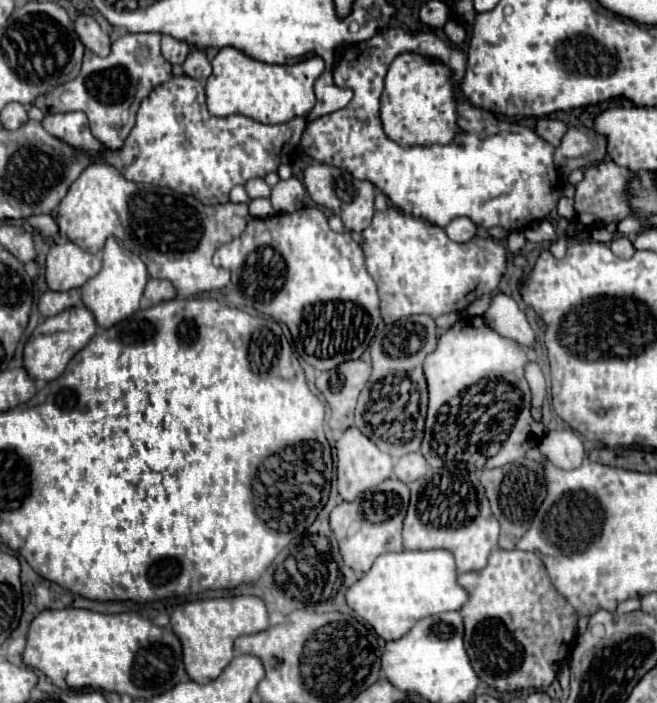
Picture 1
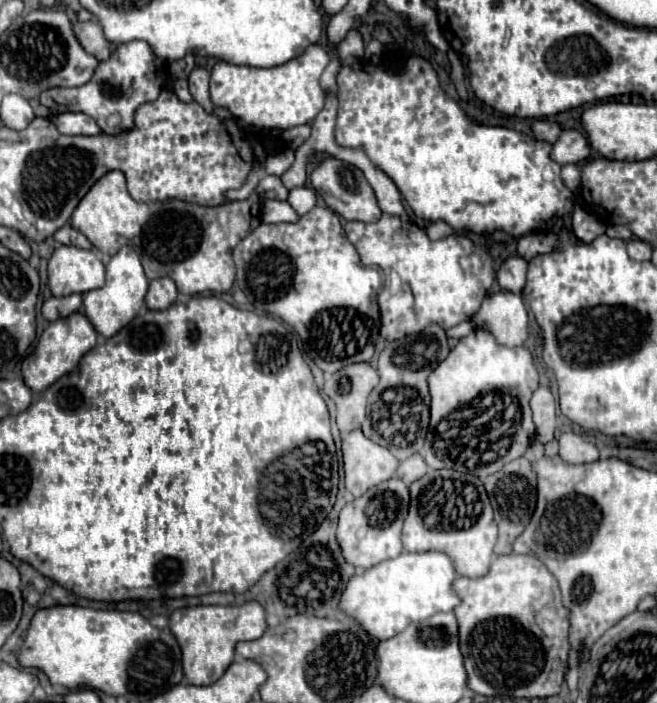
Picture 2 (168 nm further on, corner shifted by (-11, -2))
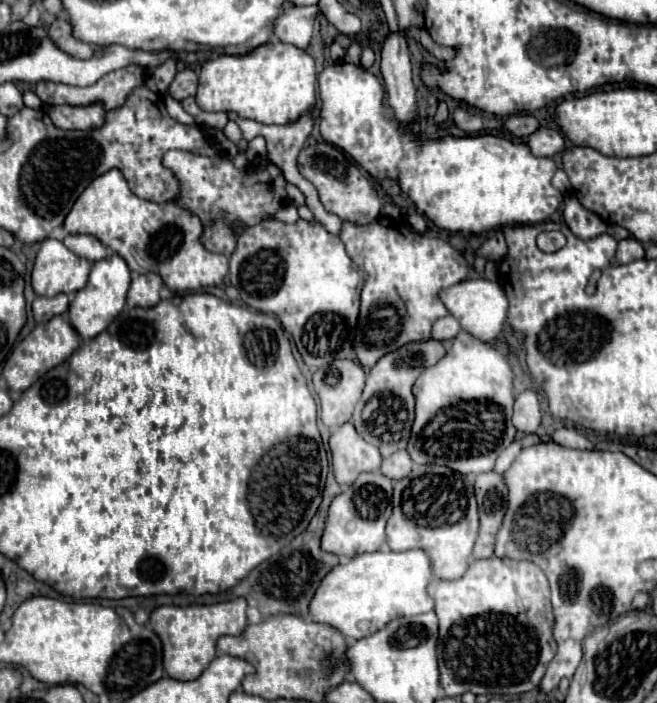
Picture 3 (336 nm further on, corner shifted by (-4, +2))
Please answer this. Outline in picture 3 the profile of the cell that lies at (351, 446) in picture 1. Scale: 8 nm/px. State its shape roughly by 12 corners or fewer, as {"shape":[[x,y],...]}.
{"shape":[[352,423],[330,437],[332,471],[340,485],[380,469],[380,451]]}

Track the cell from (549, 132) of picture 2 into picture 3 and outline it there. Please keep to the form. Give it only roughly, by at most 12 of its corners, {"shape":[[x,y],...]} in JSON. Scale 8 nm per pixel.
{"shape":[[512,115],[504,127],[512,135],[526,139],[538,129],[532,115]]}

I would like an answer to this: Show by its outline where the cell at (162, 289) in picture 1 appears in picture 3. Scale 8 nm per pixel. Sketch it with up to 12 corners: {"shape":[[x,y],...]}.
{"shape":[[156,273],[132,279],[130,307],[154,307],[160,301],[162,279]]}

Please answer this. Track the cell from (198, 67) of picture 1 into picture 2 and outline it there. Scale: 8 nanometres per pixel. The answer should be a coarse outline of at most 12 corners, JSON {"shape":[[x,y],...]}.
{"shape":[[195,67],[189,75],[193,99],[219,117],[227,109],[215,107],[209,99],[209,71]]}

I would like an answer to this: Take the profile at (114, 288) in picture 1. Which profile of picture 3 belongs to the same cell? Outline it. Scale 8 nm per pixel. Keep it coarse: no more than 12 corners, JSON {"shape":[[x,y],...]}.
{"shape":[[116,253],[92,265],[70,325],[96,337],[126,303],[132,275]]}

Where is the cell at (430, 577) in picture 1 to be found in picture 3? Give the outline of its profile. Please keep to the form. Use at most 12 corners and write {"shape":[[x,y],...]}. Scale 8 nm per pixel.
{"shape":[[420,549],[332,567],[308,611],[356,641],[432,611]]}

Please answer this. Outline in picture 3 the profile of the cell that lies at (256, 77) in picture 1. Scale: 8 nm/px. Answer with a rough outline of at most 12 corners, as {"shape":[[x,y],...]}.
{"shape":[[270,39],[218,55],[196,103],[288,125],[316,103],[314,59]]}

